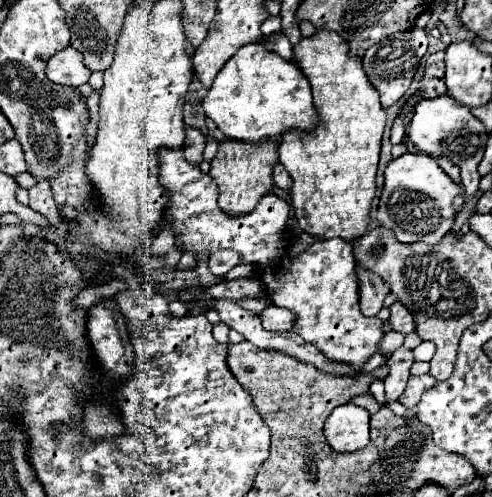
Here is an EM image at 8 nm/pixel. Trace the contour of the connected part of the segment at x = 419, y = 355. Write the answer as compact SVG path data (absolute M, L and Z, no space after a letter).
M422 342L418 348L414 348L414 358L416 360L432 360L432 356L434 356L434 352L436 352L436 346L434 346L434 342Z

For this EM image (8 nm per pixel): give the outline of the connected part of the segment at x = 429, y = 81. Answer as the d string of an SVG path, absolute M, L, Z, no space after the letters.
M444 52L430 54L424 64L424 76L420 80L418 90L422 98L438 98L446 94L446 84L444 84Z

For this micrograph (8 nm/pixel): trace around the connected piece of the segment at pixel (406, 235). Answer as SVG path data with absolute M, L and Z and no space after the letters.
M402 154L388 164L384 176L386 184L376 214L378 222L394 230L400 242L438 244L444 236L442 232L448 232L456 218L452 200L462 192L462 188L452 182L452 178L438 166L432 156L426 154Z

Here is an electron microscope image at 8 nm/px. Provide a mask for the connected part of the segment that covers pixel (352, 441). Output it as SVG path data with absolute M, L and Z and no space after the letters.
M344 404L334 408L332 414L326 418L324 436L334 452L356 452L370 444L368 422L370 414L364 408L356 404Z

